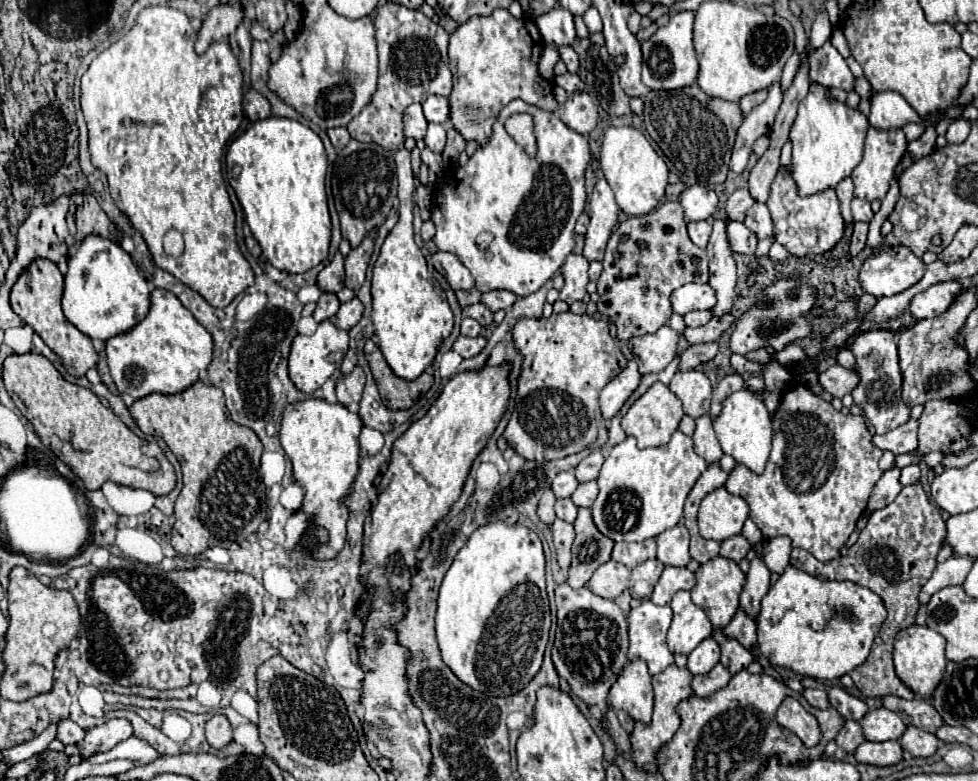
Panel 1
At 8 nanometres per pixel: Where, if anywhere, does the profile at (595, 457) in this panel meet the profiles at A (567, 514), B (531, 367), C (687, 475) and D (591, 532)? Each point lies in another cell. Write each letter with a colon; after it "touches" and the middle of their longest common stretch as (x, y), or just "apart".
A: apart
B: touches (594, 448)
C: touches (601, 467)
D: apart

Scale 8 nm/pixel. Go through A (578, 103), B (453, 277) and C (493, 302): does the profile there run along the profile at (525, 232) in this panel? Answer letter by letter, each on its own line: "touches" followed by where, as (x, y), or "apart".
A: touches (570, 127)
B: touches (462, 262)
C: touches (503, 289)

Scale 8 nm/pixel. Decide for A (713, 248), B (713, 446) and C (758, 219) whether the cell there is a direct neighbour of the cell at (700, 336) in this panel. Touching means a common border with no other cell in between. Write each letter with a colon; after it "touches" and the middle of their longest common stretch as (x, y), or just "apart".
A: touches (721, 316)
B: apart
C: apart

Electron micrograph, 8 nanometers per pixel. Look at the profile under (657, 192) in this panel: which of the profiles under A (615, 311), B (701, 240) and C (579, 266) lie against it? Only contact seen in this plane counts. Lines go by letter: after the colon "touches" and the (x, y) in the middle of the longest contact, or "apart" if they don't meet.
A: touches (648, 211)
B: apart
C: apart

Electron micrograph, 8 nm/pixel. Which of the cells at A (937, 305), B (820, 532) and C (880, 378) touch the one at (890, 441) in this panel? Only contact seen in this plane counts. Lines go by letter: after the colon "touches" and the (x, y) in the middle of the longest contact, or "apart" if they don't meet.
A: apart
B: touches (873, 444)
C: touches (890, 429)

